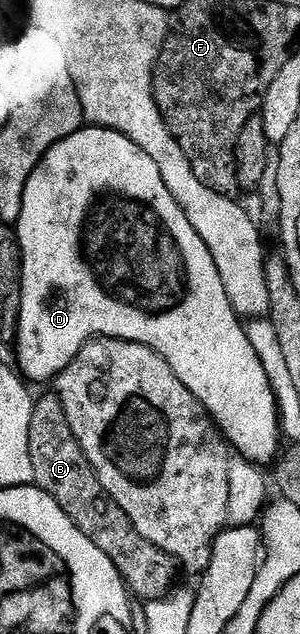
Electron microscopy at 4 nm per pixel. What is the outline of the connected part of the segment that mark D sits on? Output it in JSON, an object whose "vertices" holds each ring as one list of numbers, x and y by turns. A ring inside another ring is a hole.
{"vertices":[[84,126,77,133,73,133,68,139,63,139,57,145,53,145,53,149,49,149,49,153,37,165,37,169,29,177,29,181,25,185,25,197,21,205,21,217,17,224,19,236,17,242,21,250,23,250,23,296,21,297,21,313,19,314,19,333,17,336,17,348,19,347,19,367,24,380,35,383,47,383,58,379,59,374,69,366,70,363,77,357,77,353,85,344,91,342,92,339,100,337,105,339,124,339,130,343,140,343,149,349,153,349,162,357,169,365,169,369,173,369,173,373,177,373,177,377,181,377,181,385,185,385,185,389,189,389,189,393,193,393,193,397,197,397,197,401,201,401,201,405,205,405,205,409,211,415,211,420,217,424,220,431,223,433,223,438,227,440,228,444,236,452,251,453,247,451,275,451,280,450,279,443,281,444,281,432,279,429,279,410,277,409,277,401,273,389,269,385,269,377,265,377,265,365,261,365,261,357,257,357,257,353,253,350,253,345,249,341,249,337,245,333,244,320,240,318,238,313,233,309,233,305,229,303,229,296,225,293,225,288,221,283,221,276,217,271,217,266,214,264,214,259,210,255,209,249,206,247,205,242,198,236,196,229,189,223,189,217,185,217,185,213,181,209,181,205,177,205,177,201,173,197,173,193,169,193,169,189,165,185,165,181,161,177,161,169,157,169,157,164,154,163,153,157,149,157,149,153,145,153,133,141,129,141,129,137,125,137,121,133,117,133,109,128,97,126]]}

